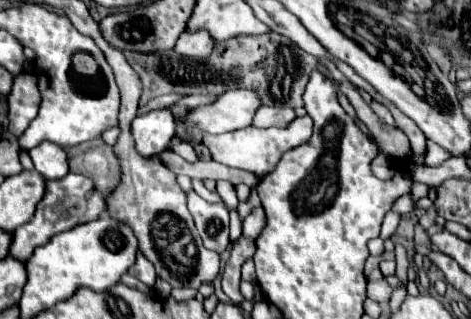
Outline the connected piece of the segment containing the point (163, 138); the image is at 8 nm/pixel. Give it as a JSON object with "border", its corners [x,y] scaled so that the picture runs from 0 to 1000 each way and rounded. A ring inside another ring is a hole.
{"border":[[[359,342],[316,348],[299,361],[278,392],[278,423],[287,436],[287,467],[304,492],[333,486],[350,473],[359,436],[372,423],[372,361]]]}

